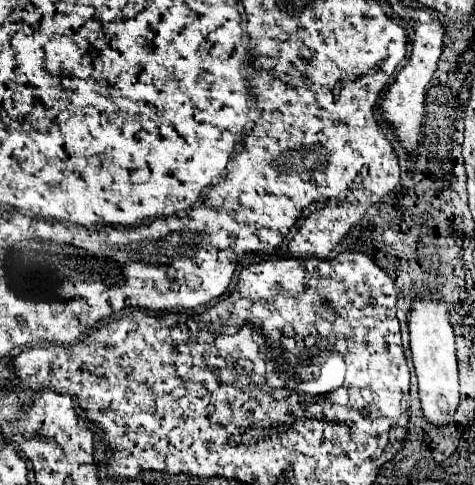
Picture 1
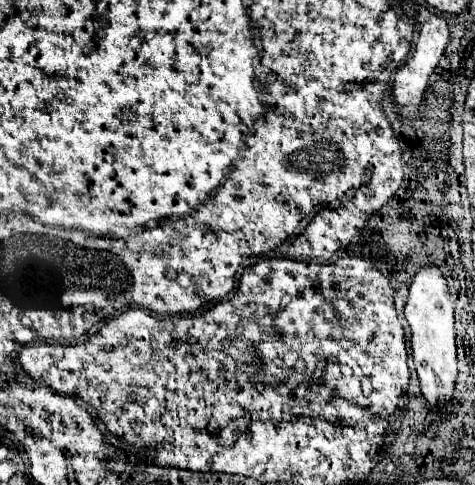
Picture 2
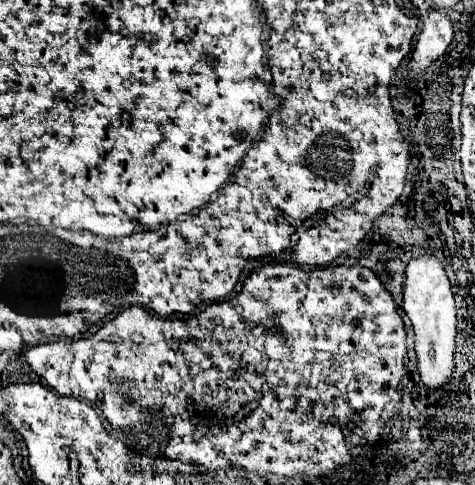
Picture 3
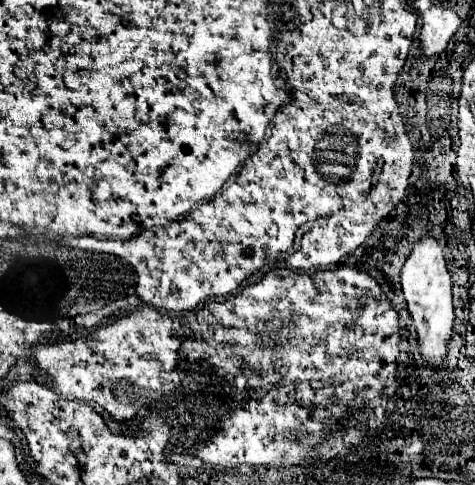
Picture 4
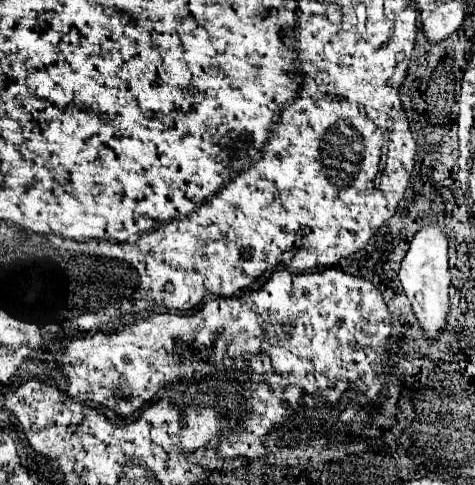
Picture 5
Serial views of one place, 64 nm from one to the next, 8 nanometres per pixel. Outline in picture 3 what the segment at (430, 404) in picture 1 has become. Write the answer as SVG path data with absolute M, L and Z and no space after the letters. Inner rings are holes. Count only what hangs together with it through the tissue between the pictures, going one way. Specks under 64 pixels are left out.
M432 254L414 258L406 268L404 312L414 328L414 350L418 372L428 390L444 388L454 372L454 338L456 338L456 304L450 282L440 260Z

